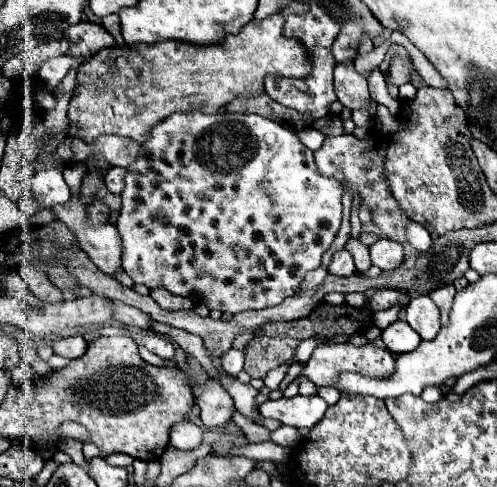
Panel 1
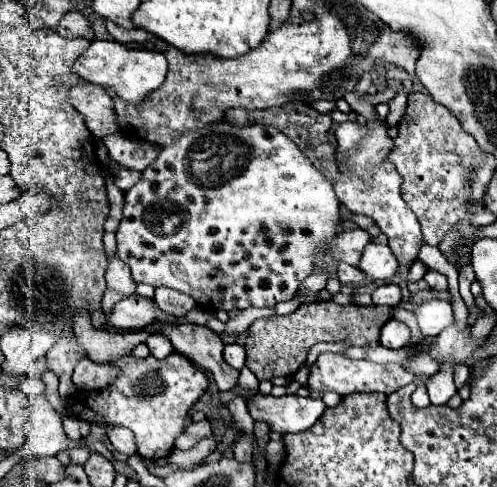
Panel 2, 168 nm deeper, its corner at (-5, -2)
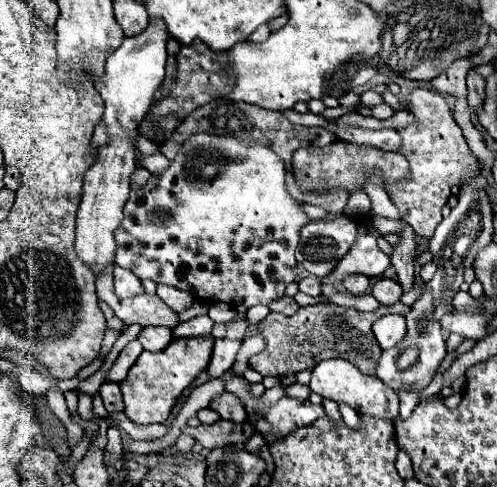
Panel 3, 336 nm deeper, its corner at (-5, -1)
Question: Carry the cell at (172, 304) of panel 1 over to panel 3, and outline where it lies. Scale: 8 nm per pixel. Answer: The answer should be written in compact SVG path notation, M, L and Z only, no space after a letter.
M158 285L156 289L156 295L170 307L174 309L176 313L182 313L184 309L188 309L194 301L194 297L188 293L188 291L180 291L180 289L174 289L170 285Z

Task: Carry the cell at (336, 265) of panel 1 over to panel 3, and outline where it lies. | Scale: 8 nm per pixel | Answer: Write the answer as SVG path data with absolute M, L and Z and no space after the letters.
M348 275L348 277L342 281L342 285L344 285L346 291L352 293L352 295L364 295L364 293L368 291L368 287L370 287L370 279L364 277L364 275Z

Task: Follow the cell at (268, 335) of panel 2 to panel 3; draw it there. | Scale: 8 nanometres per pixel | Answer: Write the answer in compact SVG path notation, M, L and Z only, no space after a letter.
M318 303L318 305L308 305L300 307L292 317L286 317L282 313L268 313L268 317L262 321L262 325L254 327L256 335L262 335L266 341L266 349L254 357L250 357L248 365L256 369L260 375L272 375L282 379L288 373L298 373L304 369L312 369L316 365L316 357L332 349L338 353L338 357L354 363L364 375L376 375L376 365L382 355L382 349L370 329L370 321L374 323L376 319L388 315L388 313L398 313L406 315L408 305L404 303L394 303L394 305L380 305L372 313L362 313L358 309L350 307L338 307L330 303Z

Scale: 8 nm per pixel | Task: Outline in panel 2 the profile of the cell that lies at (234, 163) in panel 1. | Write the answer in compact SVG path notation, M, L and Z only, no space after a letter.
M226 120L222 122L212 122L206 124L204 128L184 132L180 138L176 138L170 146L160 148L158 158L142 172L142 178L136 186L132 186L126 194L126 204L124 204L124 218L118 226L116 240L118 240L118 256L124 262L130 262L132 278L136 282L150 284L154 288L166 286L178 292L188 294L190 298L196 300L198 306L206 306L212 310L226 310L230 312L232 308L244 310L244 308L274 308L278 302L292 300L294 294L298 292L300 284L314 272L314 262L316 254L324 252L328 242L338 234L338 226L342 222L340 216L340 200L334 194L332 184L316 166L308 160L308 156L280 130L264 124L250 124L250 126L234 126Z

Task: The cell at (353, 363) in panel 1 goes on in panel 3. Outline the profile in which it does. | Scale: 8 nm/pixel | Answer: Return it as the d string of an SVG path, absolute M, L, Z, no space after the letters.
M344 359L320 361L312 371L310 389L314 393L322 395L324 399L332 399L336 403L350 405L360 415L368 415L368 417L376 417L376 419L390 419L390 421L398 417L396 393L392 393L392 389L388 389L388 385L384 385L378 377L362 375L352 363L348 363Z

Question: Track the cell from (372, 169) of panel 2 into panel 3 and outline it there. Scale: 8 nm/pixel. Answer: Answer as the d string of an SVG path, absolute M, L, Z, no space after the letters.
M408 227L402 235L402 241L398 245L394 245L394 253L392 253L392 265L396 269L398 275L398 283L402 287L402 291L410 291L412 283L414 283L414 231Z

